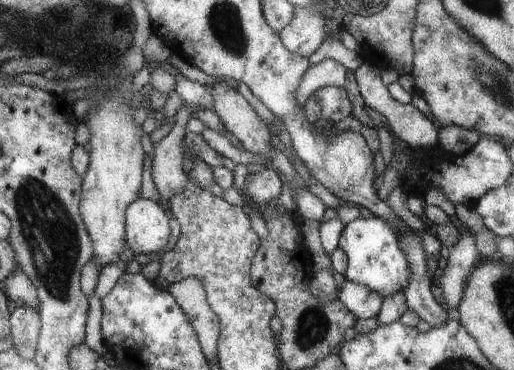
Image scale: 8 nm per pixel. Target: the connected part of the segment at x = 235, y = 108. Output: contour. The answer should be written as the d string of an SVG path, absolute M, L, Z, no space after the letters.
M216 83L212 86L214 112L225 129L234 134L250 153L266 153L273 149L271 131L254 111L246 98L234 89L233 83Z

